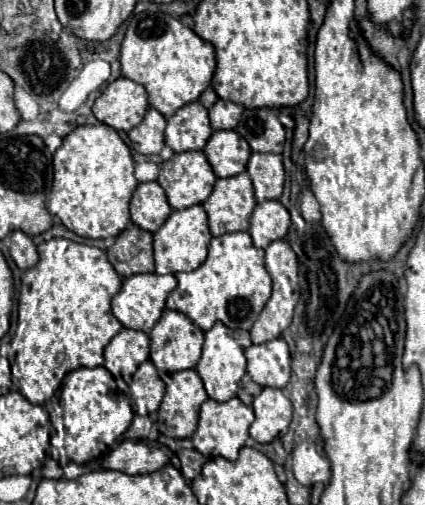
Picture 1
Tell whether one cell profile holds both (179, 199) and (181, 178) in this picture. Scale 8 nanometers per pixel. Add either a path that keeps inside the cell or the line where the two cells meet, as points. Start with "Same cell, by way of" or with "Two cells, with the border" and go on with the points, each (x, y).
Same cell, by way of (175, 193), (179, 186)

